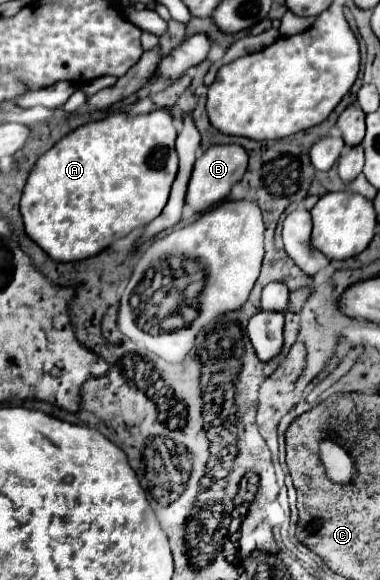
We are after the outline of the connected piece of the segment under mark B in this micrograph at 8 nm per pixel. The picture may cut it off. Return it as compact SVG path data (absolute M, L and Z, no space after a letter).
M229 143L229 145L211 145L197 161L191 173L189 189L187 189L187 205L193 207L193 211L203 213L211 209L215 203L227 199L231 187L243 177L247 169L247 151L241 145Z

